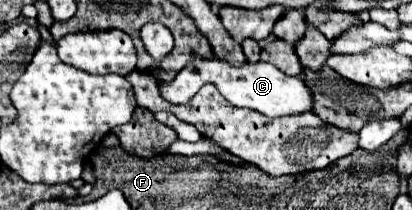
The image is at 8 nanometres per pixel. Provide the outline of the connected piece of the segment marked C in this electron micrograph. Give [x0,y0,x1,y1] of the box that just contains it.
[158,58,314,116]

